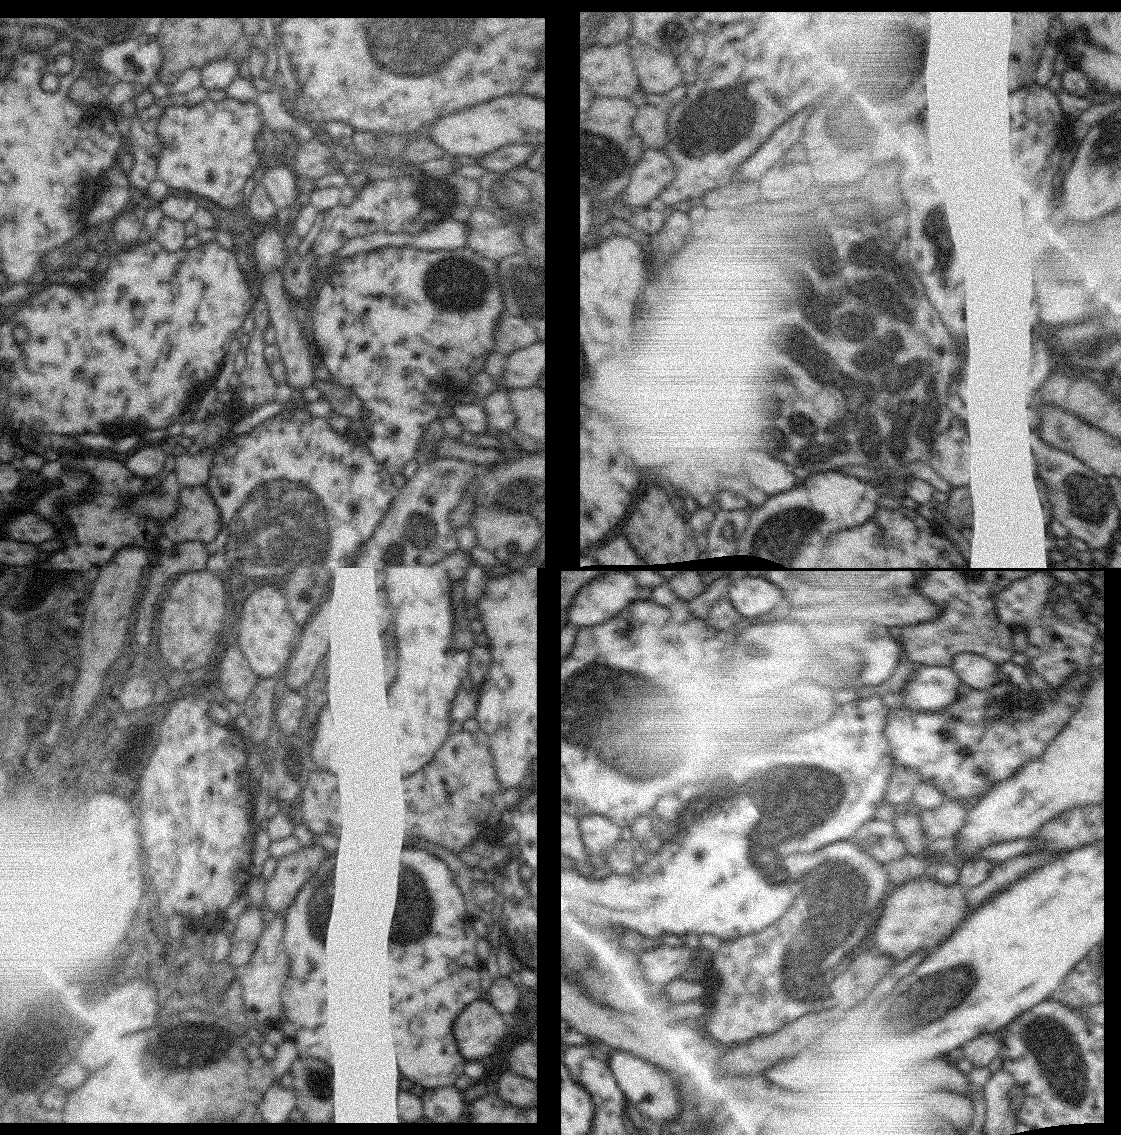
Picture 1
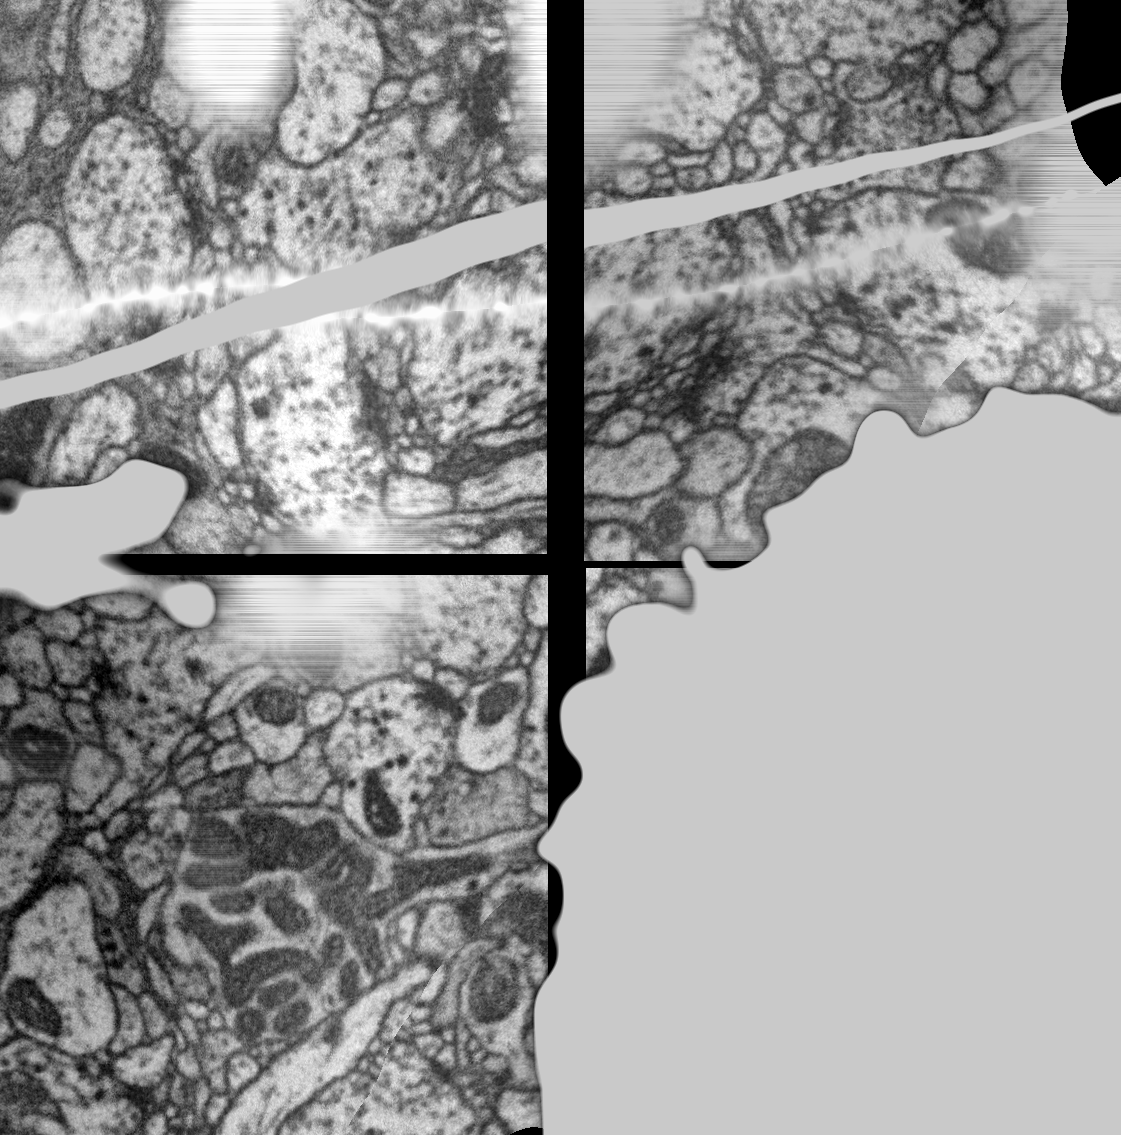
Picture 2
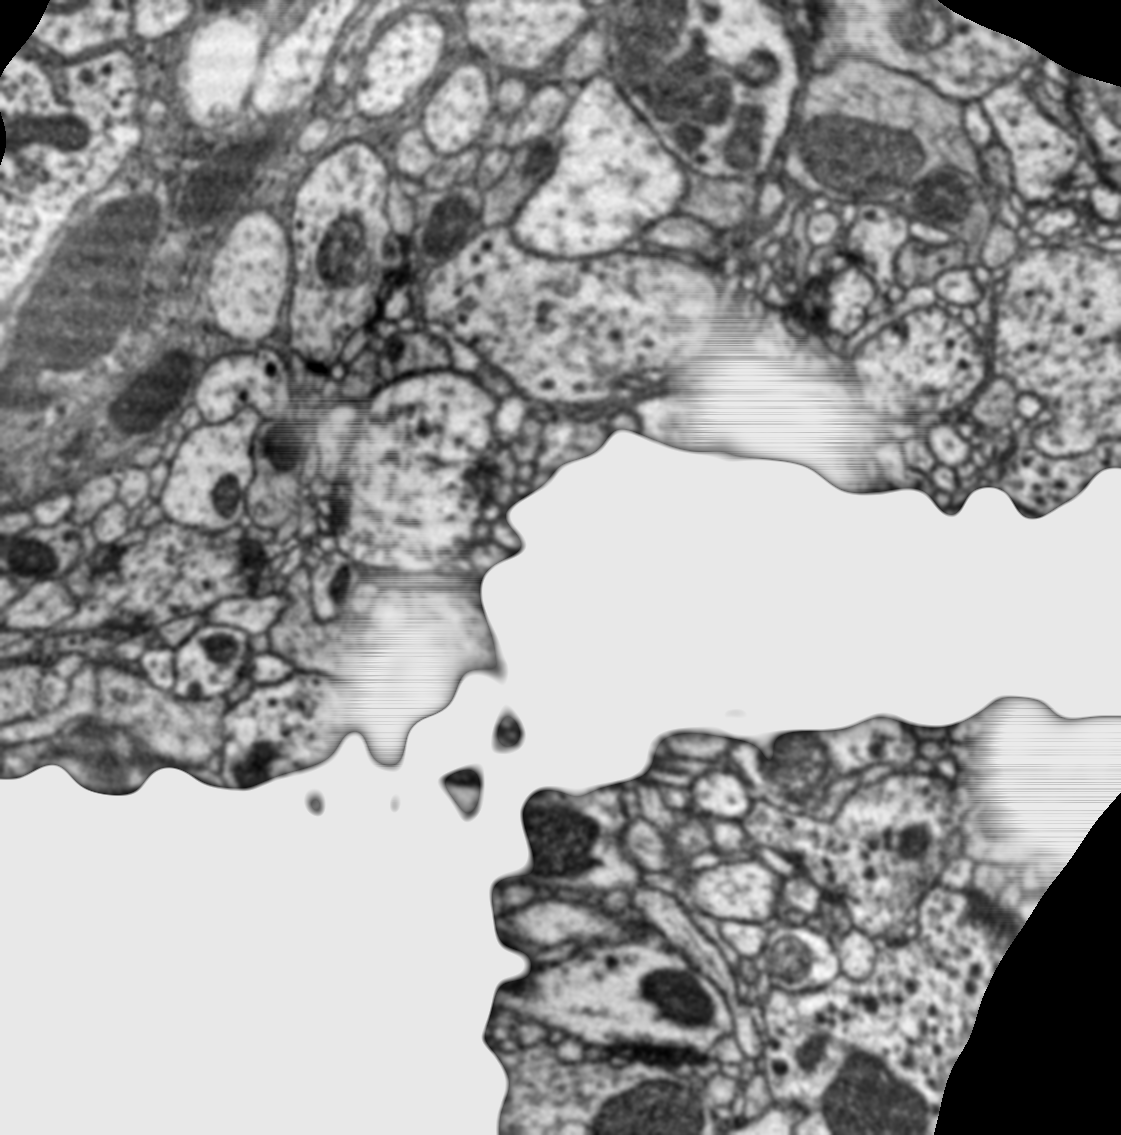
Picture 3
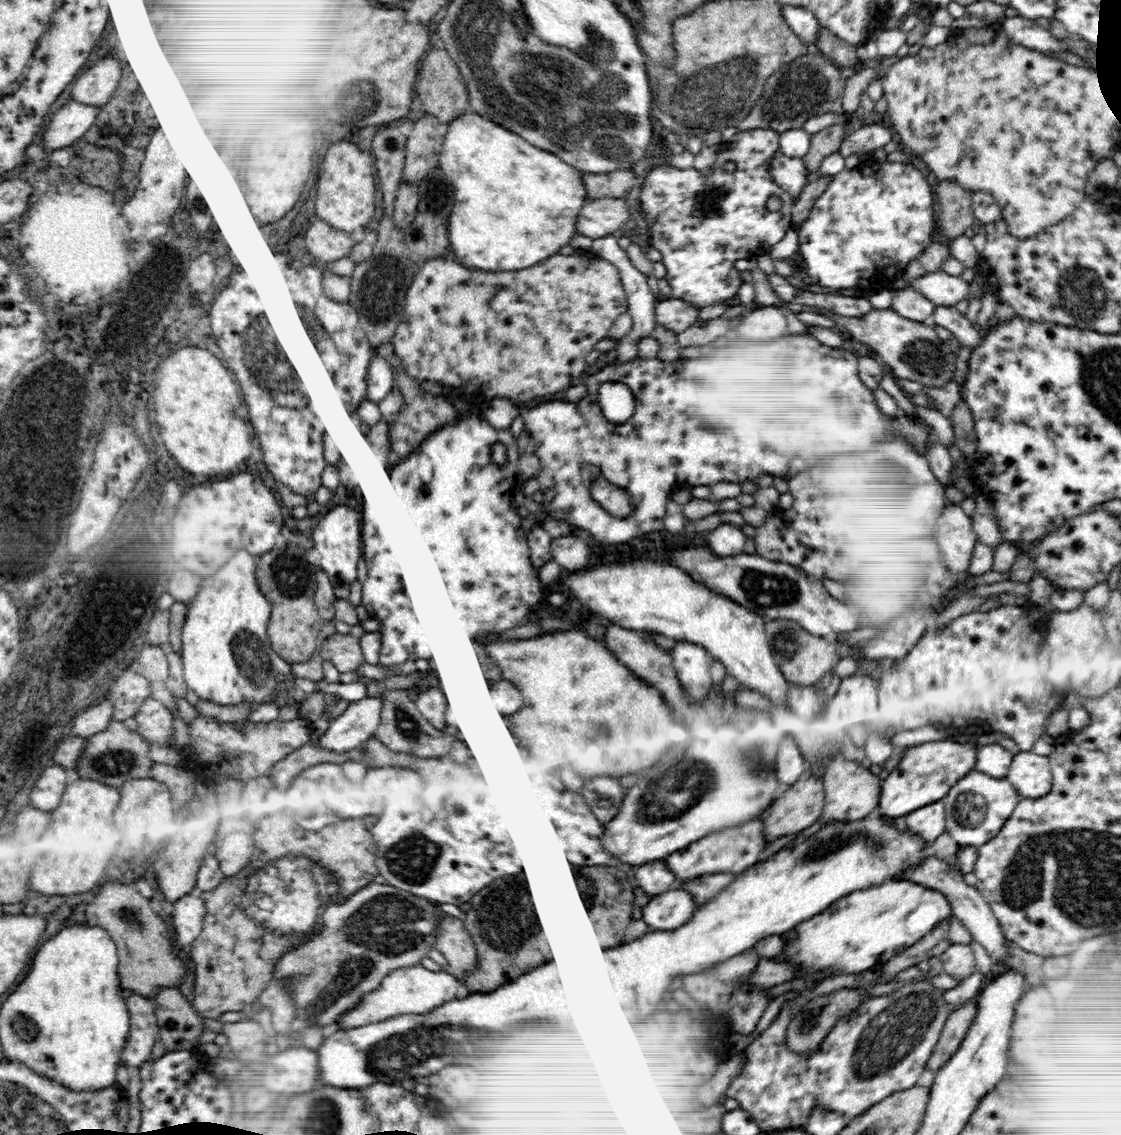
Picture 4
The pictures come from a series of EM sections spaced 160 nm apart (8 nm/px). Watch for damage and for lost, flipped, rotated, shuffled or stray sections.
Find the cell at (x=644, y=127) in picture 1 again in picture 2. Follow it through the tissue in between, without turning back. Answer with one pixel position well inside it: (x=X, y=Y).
(x=84, y=719)

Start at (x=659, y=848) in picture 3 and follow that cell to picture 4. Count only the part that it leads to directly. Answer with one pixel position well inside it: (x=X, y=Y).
(x=801, y=806)

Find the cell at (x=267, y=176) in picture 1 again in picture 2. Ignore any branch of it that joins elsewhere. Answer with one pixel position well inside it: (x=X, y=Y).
(x=767, y=136)

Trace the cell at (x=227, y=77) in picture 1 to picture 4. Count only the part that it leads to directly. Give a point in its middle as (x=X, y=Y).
(x=870, y=139)

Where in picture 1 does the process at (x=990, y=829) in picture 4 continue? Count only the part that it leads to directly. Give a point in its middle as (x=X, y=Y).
(x=933, y=688)

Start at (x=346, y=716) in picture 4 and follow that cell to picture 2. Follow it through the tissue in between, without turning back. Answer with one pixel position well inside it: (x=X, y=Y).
(x=247, y=681)

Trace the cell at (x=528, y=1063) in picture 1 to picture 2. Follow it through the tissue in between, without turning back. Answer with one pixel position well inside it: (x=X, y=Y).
(x=641, y=466)

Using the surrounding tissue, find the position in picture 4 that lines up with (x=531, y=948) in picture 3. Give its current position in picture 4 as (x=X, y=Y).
(x=740, y=940)

